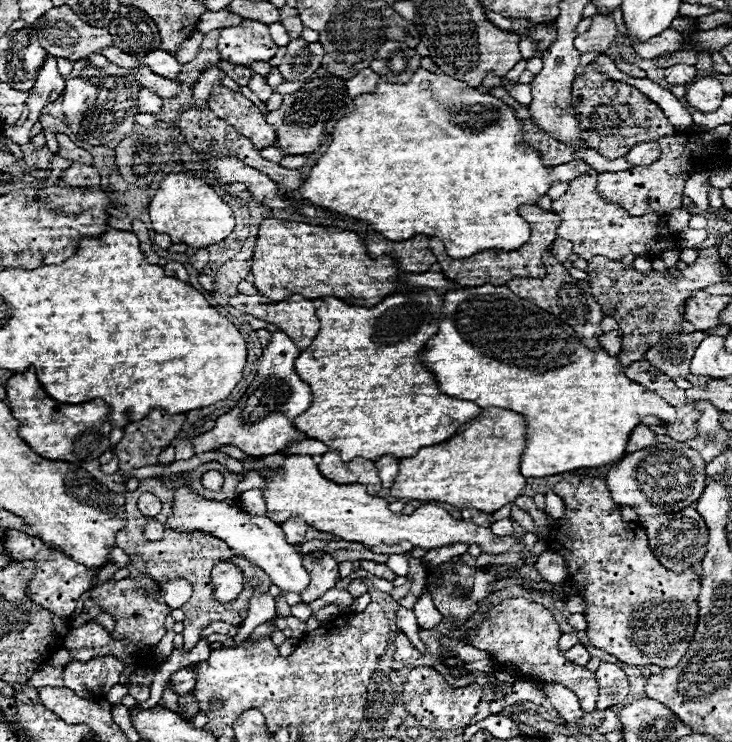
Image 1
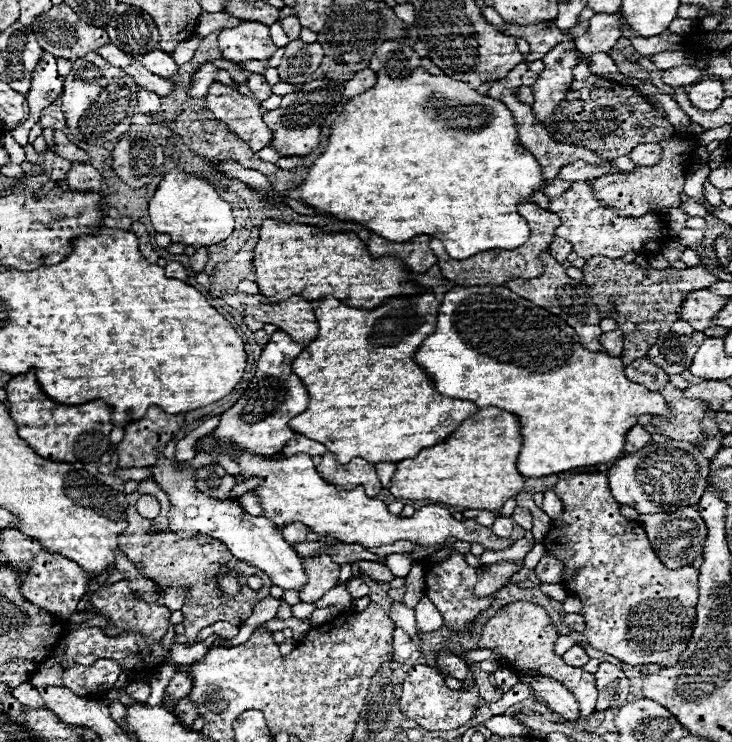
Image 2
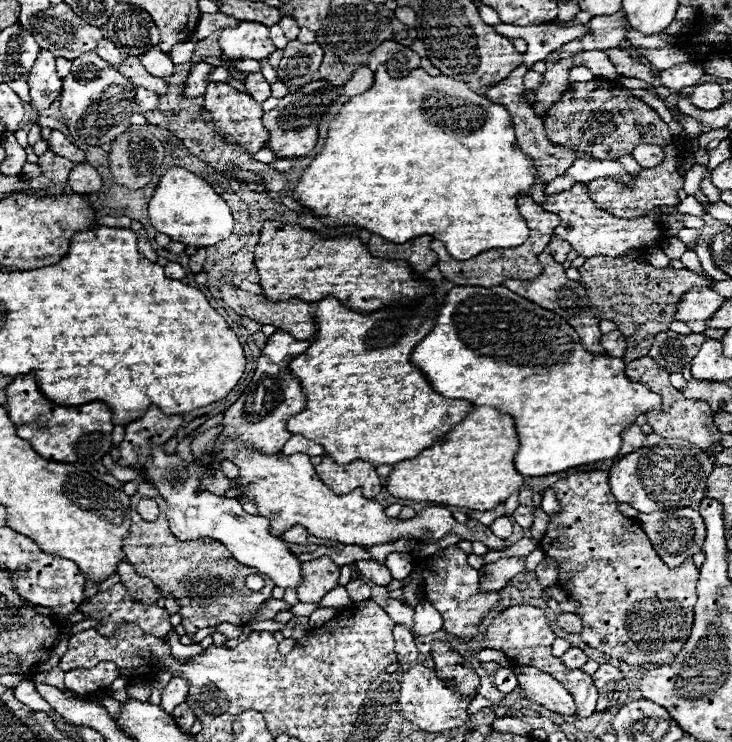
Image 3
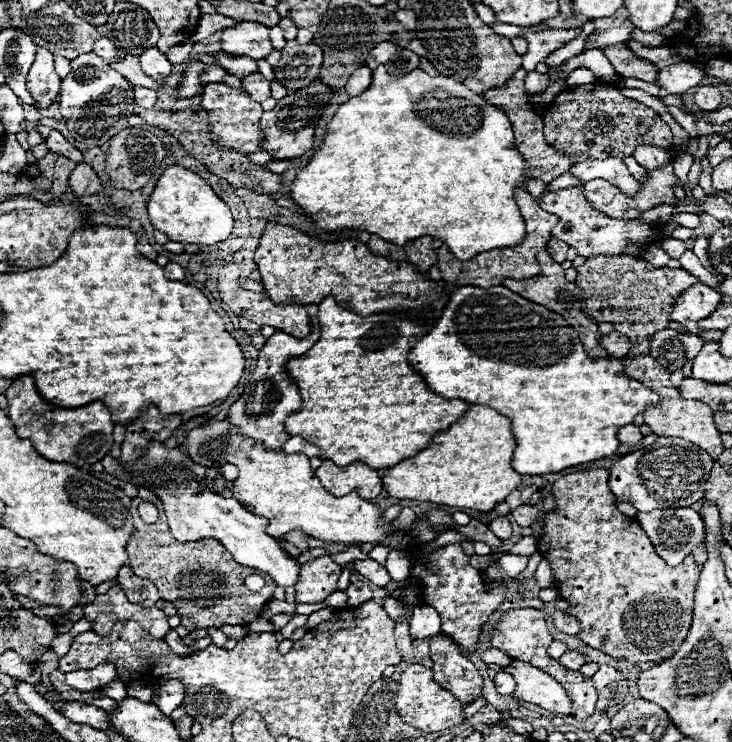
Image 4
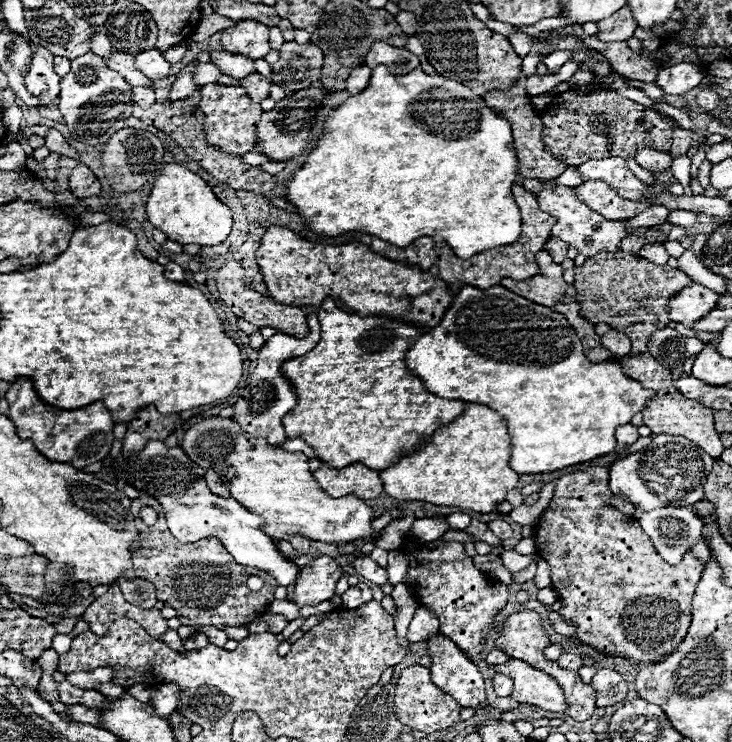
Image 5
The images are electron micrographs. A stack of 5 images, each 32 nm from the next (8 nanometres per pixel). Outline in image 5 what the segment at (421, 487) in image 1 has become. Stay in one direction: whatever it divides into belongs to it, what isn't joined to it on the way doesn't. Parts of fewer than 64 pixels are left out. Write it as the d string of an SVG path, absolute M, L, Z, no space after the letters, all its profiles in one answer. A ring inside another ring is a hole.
M466 404L460 418L436 430L428 444L418 448L412 456L400 458L398 464L382 470L380 478L386 494L398 500L422 500L490 514L520 480L520 474L508 466L510 452L512 440L506 420L488 406Z

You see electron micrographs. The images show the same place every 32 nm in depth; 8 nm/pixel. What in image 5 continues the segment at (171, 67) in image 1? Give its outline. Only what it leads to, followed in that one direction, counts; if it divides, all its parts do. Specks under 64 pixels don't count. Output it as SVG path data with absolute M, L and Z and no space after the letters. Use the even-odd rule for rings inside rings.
M156 48L146 50L144 54L138 54L136 64L142 74L146 74L148 78L154 78L154 80L162 80L170 74L170 64L164 60L162 52Z

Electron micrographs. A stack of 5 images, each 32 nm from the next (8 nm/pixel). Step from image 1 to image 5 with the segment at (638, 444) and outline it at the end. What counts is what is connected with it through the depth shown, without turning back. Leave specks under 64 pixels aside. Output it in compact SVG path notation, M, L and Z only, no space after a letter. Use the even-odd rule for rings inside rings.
M632 424L618 426L618 430L616 430L616 440L618 440L616 452L622 454L622 452L624 452L630 444L634 444L638 438L640 438L640 434L638 434L638 428L636 428L636 426L632 426Z

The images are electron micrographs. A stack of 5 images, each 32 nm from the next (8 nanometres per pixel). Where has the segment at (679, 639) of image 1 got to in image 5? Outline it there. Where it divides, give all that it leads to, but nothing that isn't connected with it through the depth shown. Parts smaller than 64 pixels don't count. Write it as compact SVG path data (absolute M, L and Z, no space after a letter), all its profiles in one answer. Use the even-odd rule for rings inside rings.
M588 468L558 478L552 504L538 520L538 532L534 534L536 554L550 564L552 588L558 592L558 600L564 602L560 614L578 626L578 640L616 658L660 662L680 646L690 628L692 596L704 564L698 562L692 552L682 558L682 564L666 564L640 524L610 506L612 496L606 468Z

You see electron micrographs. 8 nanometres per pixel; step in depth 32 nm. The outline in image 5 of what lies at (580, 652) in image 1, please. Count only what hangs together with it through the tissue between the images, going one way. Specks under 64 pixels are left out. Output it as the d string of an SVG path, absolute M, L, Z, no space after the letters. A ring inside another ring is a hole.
M562 654L558 658L558 666L562 666L564 670L578 670L582 666L582 656L578 656L578 654Z

